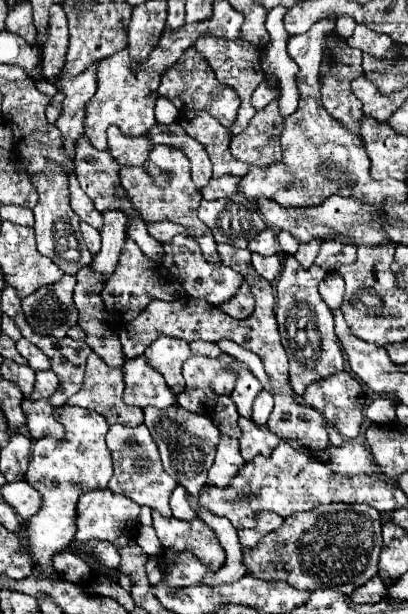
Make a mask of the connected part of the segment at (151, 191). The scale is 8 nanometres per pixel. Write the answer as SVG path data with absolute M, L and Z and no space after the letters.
M155 145L149 153L147 163L159 167L163 173L169 173L169 185L163 185L163 187L153 185L149 173L145 173L145 167L121 167L121 171L119 171L121 185L127 191L135 209L141 213L141 217L147 223L151 223L151 221L173 221L173 223L185 225L189 229L189 233L195 237L195 241L199 243L199 247L203 251L203 257L211 263L217 263L219 255L217 255L217 249L215 249L215 239L209 233L209 227L197 217L197 209L199 209L199 203L201 203L201 193L191 181L187 157L179 149L173 149L169 145Z

